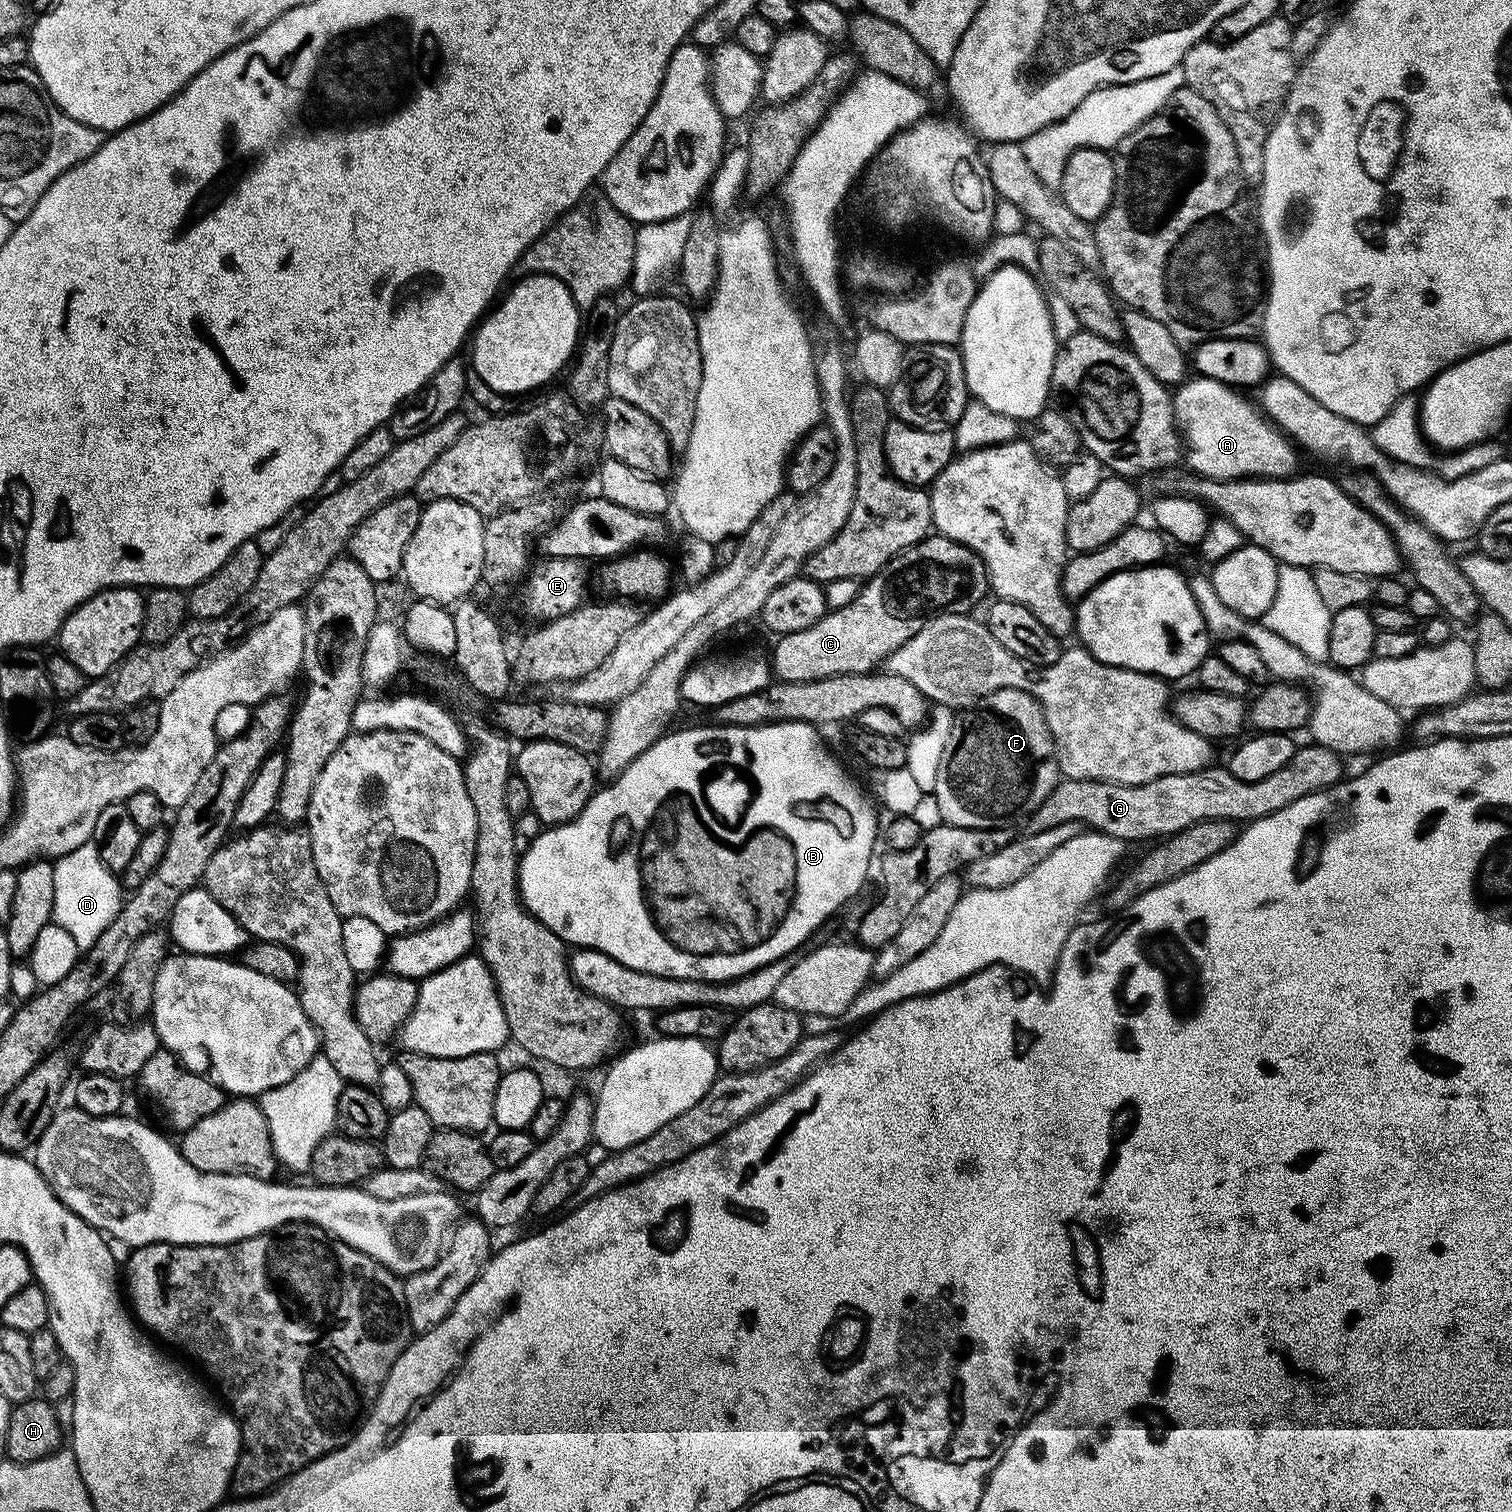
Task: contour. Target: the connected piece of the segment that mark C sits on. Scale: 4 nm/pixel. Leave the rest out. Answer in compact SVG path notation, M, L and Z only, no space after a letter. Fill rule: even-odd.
M939 534L929 535L927 540L899 552L882 570L861 583L860 592L850 606L834 608L806 630L779 637L772 648L770 667L777 681L810 682L818 678L836 676L839 672L871 672L879 669L894 650L898 650L910 638L922 630L922 626L935 616L947 616L949 612L967 614L971 607L989 595L988 571L977 552Z

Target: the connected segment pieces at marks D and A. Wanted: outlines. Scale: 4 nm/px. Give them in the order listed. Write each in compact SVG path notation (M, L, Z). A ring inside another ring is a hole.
M95 843L78 846L70 854L55 861L54 870L54 923L62 926L77 942L81 950L86 950L98 942L98 938L114 922L122 903L122 884L117 873L112 872L102 862Z
M1197 375L1195 377L1196 380L1192 380L1193 378L1185 379L1184 383L1179 385L1175 389L1174 395L1172 396L1172 413L1176 415L1176 426L1182 437L1183 447L1186 449L1186 464L1188 460L1188 464L1193 473L1197 477L1203 478L1205 480L1242 480L1245 478L1267 478L1270 480L1282 480L1285 478L1291 478L1297 475L1298 469L1296 468L1300 464L1300 460L1296 457L1296 452L1298 453L1298 448L1295 443L1289 437L1285 436L1283 432L1280 431L1279 428L1273 426L1261 413L1258 411L1257 405L1255 403L1252 404L1248 400L1243 400L1241 393L1237 391L1237 389L1223 384L1222 382L1218 382L1217 380L1211 380L1210 378L1206 378L1205 376Z

